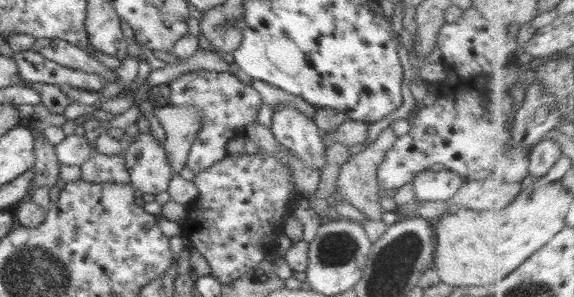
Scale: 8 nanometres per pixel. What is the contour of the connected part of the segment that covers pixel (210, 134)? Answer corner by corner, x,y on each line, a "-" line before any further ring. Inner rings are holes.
203,69
189,71
168,84
171,90
171,106
195,106
202,113
203,125
188,153
187,169
195,173
216,164
228,155
230,140
244,136
243,129
258,116
263,97
253,85
245,85
229,73
216,73

